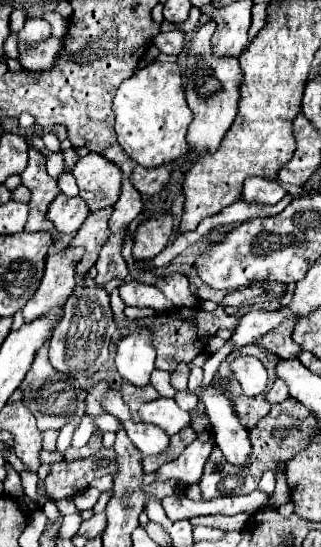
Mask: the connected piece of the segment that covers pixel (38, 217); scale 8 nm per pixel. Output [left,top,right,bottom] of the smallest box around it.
[19,148,61,236]

